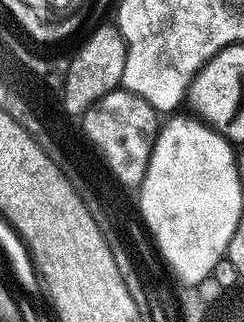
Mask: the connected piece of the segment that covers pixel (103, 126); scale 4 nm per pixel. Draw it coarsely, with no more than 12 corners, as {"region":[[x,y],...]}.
{"region":[[111,89],[82,114],[85,137],[124,187],[144,181],[161,124]]}

